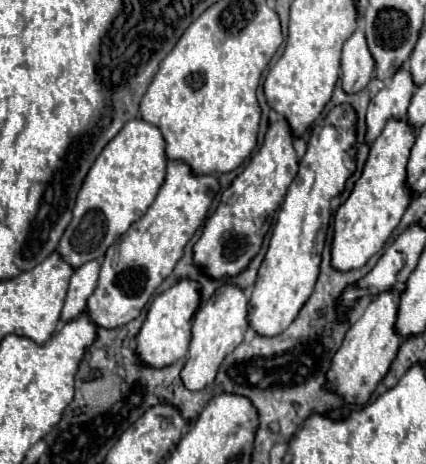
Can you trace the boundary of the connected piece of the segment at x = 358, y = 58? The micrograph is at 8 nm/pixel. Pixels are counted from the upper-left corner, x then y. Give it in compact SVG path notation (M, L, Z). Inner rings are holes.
M362 29L344 43L342 49L342 83L346 93L362 91L374 73L374 57L368 51L366 35Z

